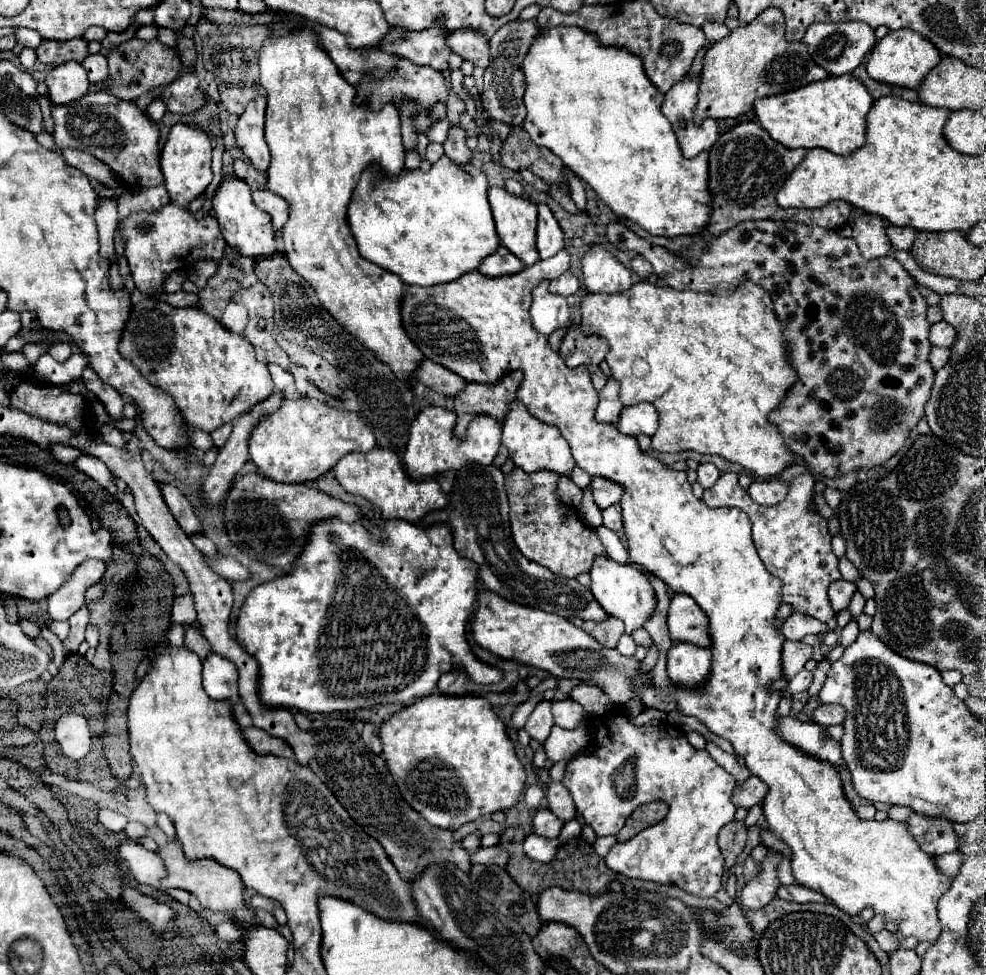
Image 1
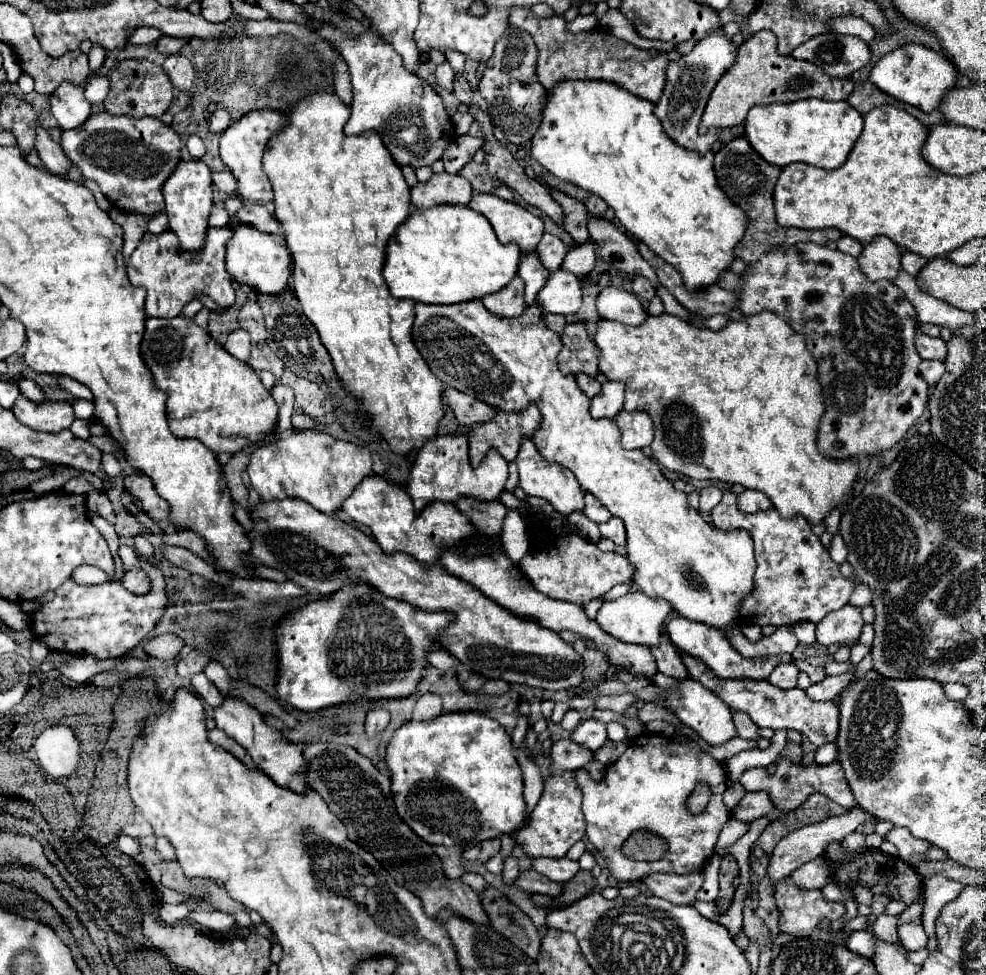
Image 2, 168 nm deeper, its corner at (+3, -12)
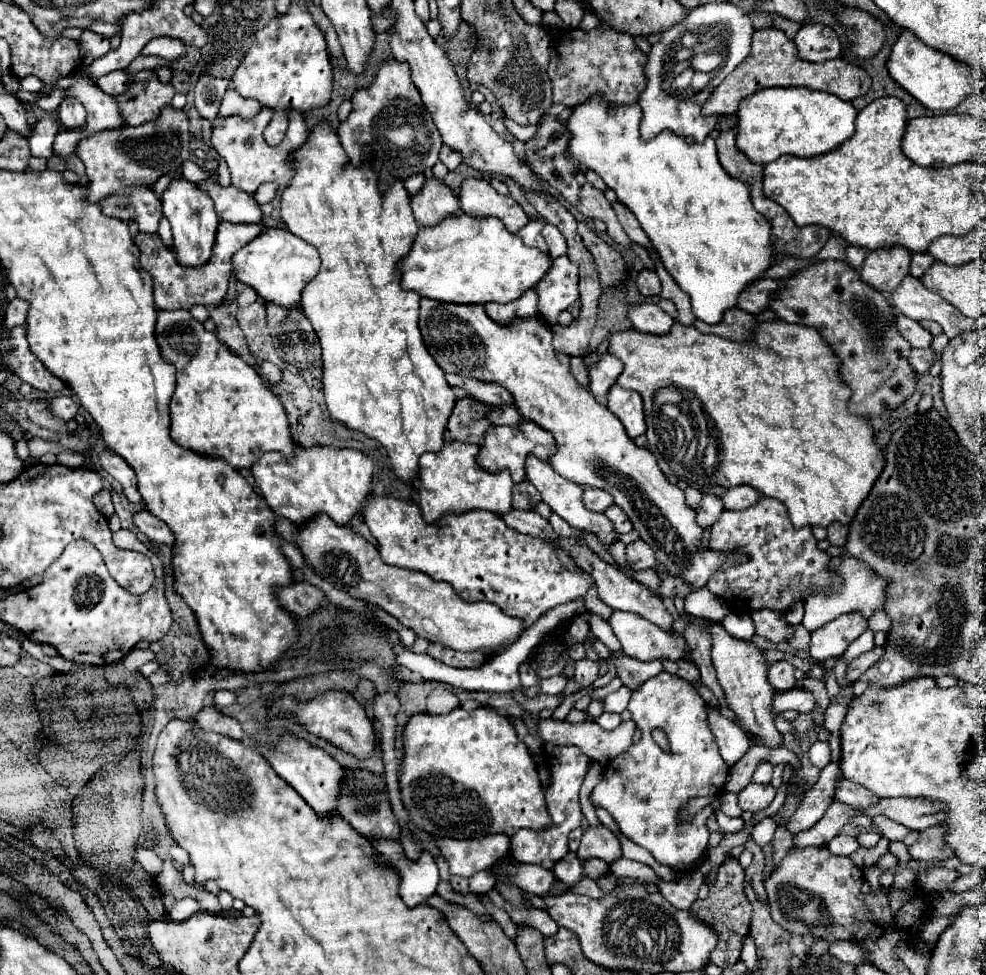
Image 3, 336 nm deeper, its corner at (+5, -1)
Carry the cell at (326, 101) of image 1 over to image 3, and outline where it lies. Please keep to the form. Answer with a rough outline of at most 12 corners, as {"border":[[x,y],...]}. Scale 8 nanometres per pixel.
{"border":[[330,124],[292,156],[286,228],[330,418],[402,482],[456,396],[398,262],[418,234]]}

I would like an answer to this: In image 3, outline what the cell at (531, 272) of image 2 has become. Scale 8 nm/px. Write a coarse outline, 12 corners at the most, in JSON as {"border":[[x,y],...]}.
{"border":[[528,220],[518,230],[518,236],[526,246],[542,248],[546,242],[540,234],[544,228],[542,220]]}

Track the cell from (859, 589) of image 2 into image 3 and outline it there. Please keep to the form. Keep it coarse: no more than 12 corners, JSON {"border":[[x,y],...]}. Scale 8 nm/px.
{"border":[[856,558],[836,574],[838,592],[806,598],[802,626],[822,628],[840,614],[884,610],[888,580]]}

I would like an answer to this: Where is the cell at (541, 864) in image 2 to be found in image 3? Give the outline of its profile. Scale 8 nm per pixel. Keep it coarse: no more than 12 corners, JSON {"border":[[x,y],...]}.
{"border":[[574,852],[552,868],[568,888],[584,878],[582,862]]}

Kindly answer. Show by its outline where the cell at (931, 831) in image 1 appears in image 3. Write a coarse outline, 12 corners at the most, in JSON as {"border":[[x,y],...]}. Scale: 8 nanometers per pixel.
{"border":[[886,816],[872,826],[888,840],[902,840],[910,830]]}

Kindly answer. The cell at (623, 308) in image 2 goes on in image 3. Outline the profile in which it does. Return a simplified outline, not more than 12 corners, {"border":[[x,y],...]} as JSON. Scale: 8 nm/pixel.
{"border":[[656,304],[630,306],[638,332],[662,336],[674,326]]}

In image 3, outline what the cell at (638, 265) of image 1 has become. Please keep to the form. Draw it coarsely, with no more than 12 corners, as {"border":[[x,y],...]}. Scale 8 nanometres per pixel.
{"border":[[654,270],[636,276],[642,296],[658,296],[662,286]]}

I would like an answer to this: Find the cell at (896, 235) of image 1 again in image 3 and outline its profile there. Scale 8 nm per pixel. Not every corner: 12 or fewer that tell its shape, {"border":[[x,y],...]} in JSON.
{"border":[[912,254],[910,274],[920,278],[936,260],[930,254]]}

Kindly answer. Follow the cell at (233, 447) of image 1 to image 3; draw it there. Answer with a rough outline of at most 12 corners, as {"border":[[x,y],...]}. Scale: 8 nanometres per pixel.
{"border":[[262,362],[260,372],[270,382],[280,382],[282,372],[272,362]]}

